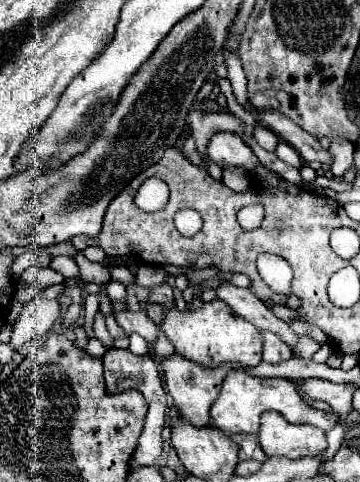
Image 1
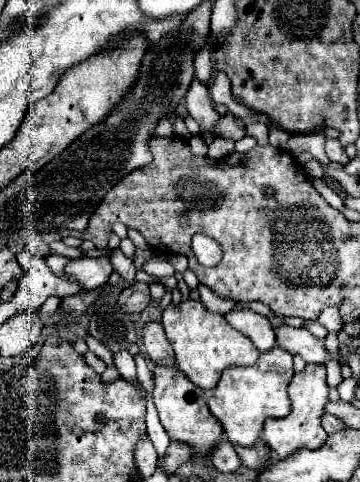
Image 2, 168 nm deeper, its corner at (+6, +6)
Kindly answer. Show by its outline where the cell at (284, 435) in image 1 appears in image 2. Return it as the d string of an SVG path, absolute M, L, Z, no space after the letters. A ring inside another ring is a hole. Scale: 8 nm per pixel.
M307 364L303 372L297 372L289 384L291 398L291 414L285 418L269 418L263 424L263 440L269 444L271 452L277 458L287 458L299 448L317 450L325 444L327 432L321 428L321 414L325 412L325 400L329 396L329 386L325 382L325 366L323 364Z

